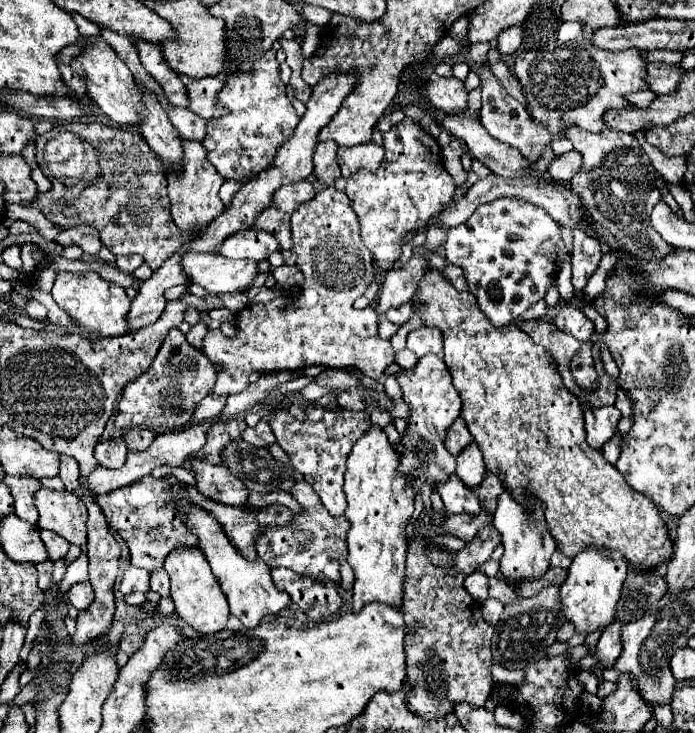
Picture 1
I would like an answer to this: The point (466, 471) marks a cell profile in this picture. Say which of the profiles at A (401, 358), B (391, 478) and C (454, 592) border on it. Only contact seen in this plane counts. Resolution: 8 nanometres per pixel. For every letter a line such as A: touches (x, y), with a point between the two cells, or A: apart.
A: apart
B: apart
C: apart

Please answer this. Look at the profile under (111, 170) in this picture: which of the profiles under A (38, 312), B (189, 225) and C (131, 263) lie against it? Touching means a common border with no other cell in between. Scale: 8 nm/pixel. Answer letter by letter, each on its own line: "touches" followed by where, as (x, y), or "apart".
A: apart
B: touches (170, 210)
C: touches (132, 254)

